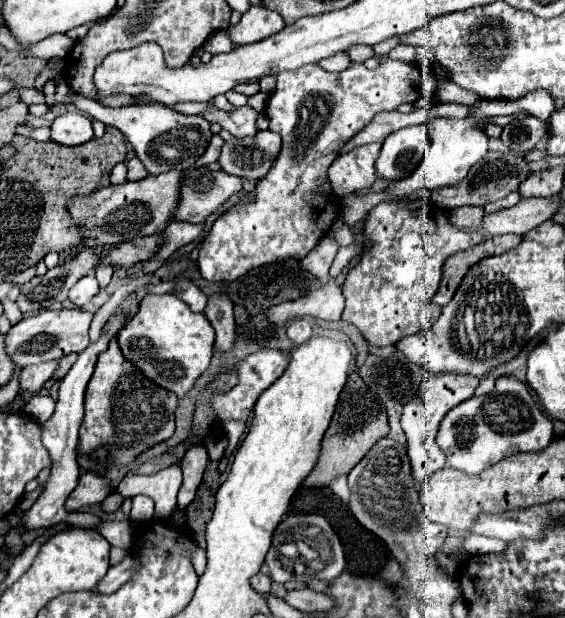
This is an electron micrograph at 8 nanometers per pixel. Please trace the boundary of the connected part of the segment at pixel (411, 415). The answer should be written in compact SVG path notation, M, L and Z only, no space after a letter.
M452 372L432 374L426 380L422 380L422 384L418 387L418 396L404 406L404 410L402 410L402 430L408 438L406 448L408 448L408 456L410 456L410 462L412 462L412 474L414 474L416 486L422 486L422 480L426 480L426 476L444 468L446 456L442 456L442 450L438 448L438 444L434 444L438 424L442 422L444 414L450 411L450 408L454 408L456 404L472 398L476 386L478 386L478 378L472 376L472 374L452 374Z

